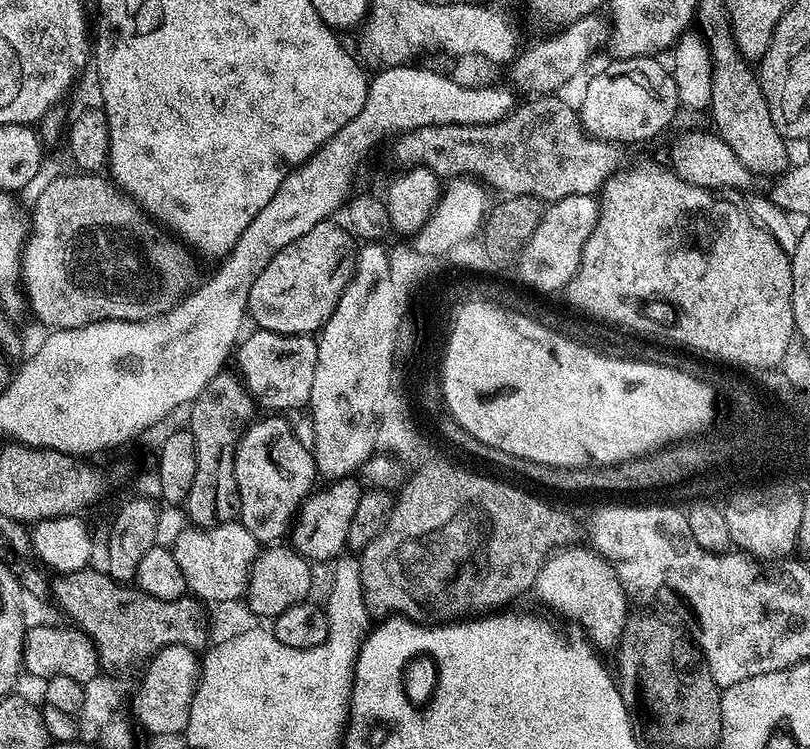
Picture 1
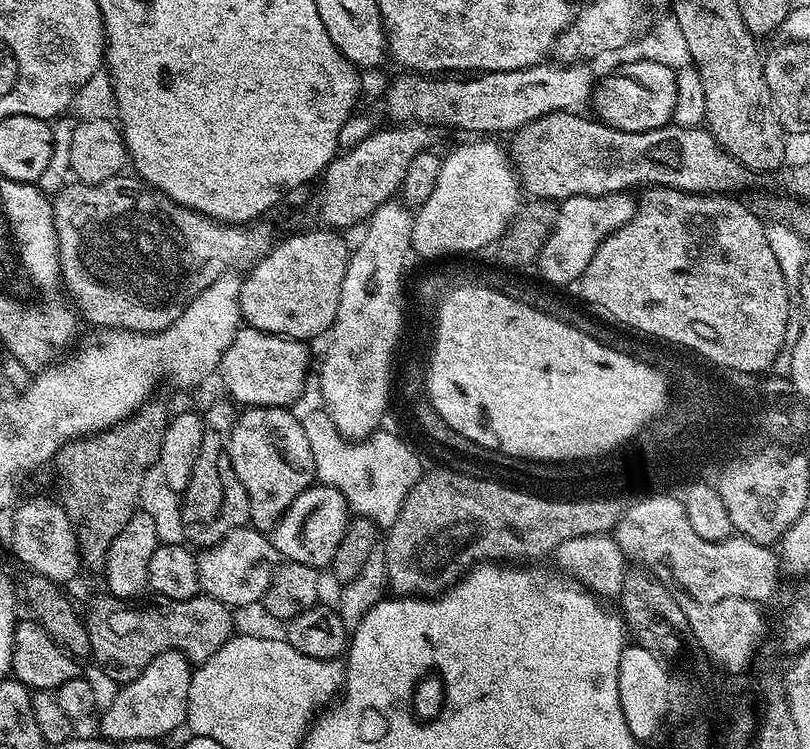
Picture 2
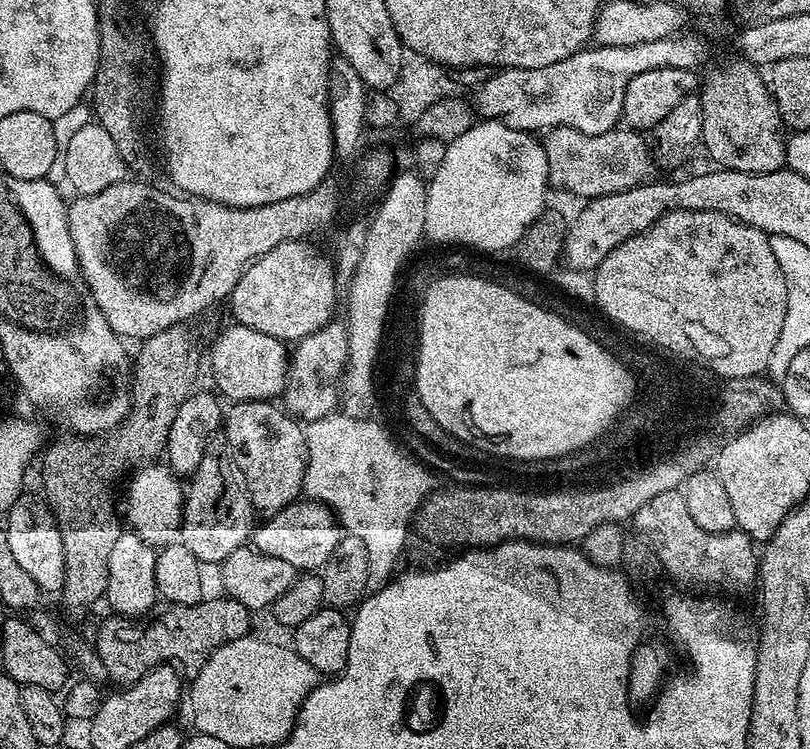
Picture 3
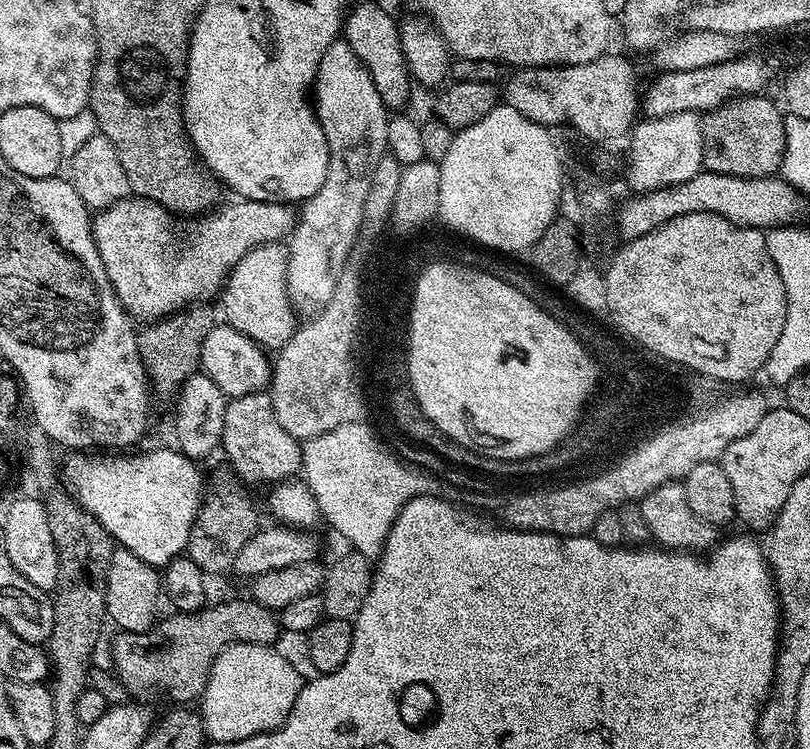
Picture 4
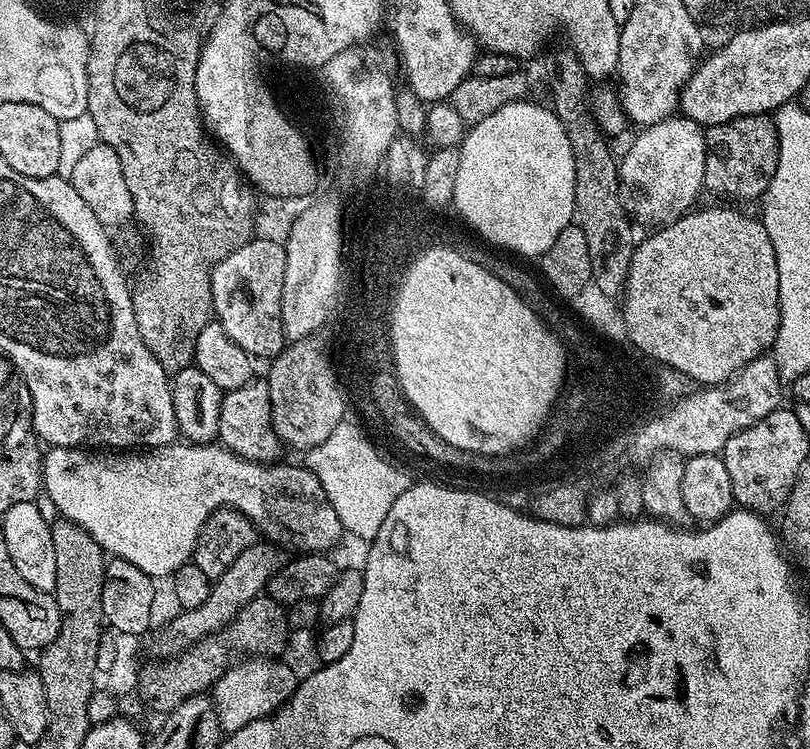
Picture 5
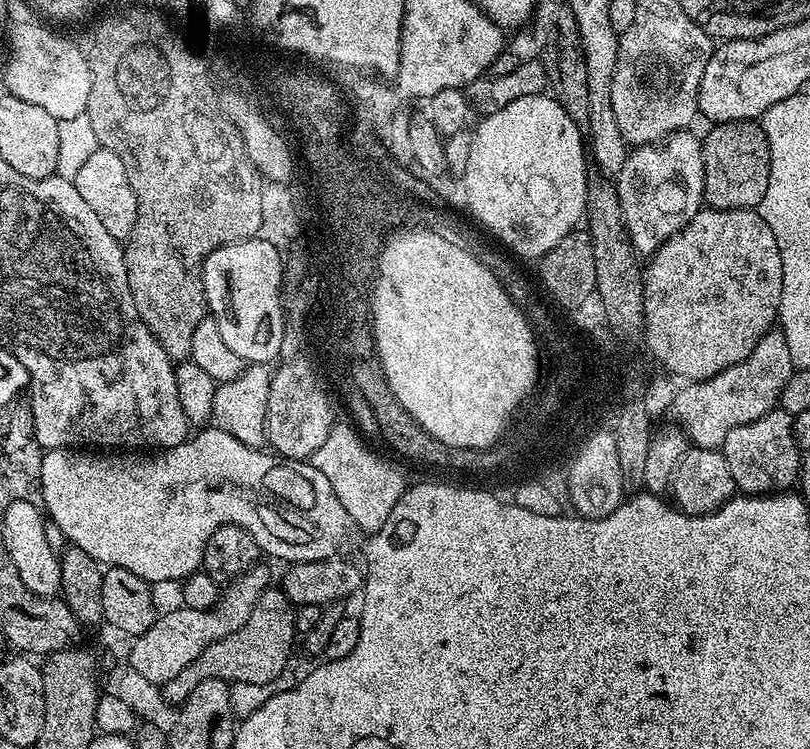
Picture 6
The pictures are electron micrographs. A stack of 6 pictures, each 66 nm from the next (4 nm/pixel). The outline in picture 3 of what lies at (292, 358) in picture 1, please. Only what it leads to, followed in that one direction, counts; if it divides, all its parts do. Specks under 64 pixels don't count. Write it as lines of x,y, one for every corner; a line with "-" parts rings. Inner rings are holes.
235,322
229,325
212,344
212,380
216,383
215,391
221,397
229,396
229,401
232,402
275,401
283,393
284,384
287,382
289,345
250,326
242,326

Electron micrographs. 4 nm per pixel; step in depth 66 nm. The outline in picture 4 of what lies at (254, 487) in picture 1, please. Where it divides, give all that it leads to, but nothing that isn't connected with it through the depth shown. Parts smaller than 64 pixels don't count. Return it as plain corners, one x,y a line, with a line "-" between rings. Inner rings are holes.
267,391
229,399
220,442
222,452
228,455
228,460
232,463
231,471
249,485
252,483
271,486
295,477
301,471
301,441
282,428
275,417
274,406

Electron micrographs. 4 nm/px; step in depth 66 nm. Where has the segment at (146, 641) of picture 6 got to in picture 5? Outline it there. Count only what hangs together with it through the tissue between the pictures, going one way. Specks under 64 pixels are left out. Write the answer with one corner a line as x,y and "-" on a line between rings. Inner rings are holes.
257,542
242,550
242,554
238,554
238,558
234,558
234,562
226,566
223,574
212,581
210,598
206,598
202,606
177,611
177,616
153,638
152,644
160,655
157,657
175,658
199,640
220,632
255,596
261,595
267,589
268,581
285,563
285,553
271,542

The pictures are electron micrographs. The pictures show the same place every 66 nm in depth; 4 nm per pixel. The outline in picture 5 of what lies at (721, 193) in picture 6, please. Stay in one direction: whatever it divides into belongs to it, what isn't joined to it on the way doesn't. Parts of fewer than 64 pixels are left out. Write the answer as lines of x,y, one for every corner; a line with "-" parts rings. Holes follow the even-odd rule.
771,115
739,116
730,122
711,125
704,133
706,142
706,170
704,186
710,193
717,192
720,196
733,196
736,200
759,201
768,191
770,182
776,177
782,162
778,158
778,134
776,122

